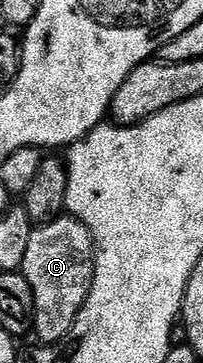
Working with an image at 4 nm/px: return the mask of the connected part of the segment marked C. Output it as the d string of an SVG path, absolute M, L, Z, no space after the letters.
M69 216L35 225L32 236L28 236L28 248L20 273L28 280L28 288L32 288L33 337L38 337L42 344L61 342L69 336L92 288L94 238L90 229Z

